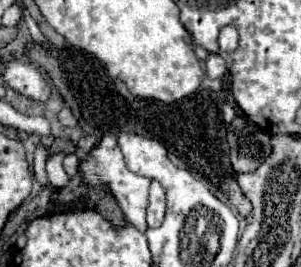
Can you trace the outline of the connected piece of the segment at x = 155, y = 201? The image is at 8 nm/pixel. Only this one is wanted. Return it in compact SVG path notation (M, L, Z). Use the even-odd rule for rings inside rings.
M152 181L149 188L149 203L146 215L148 226L154 228L160 226L164 220L165 211L165 192L157 181Z

